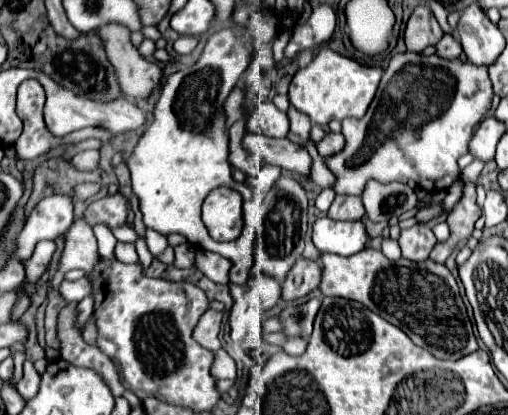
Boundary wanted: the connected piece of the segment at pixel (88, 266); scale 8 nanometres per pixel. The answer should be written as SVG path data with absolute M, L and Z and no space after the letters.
M81 218L65 234L65 250L61 256L59 270L53 276L53 280L49 282L51 290L59 290L67 270L81 268L85 272L91 272L93 266L97 264L97 258L99 258L99 254L97 254L97 240L93 236L93 230Z

